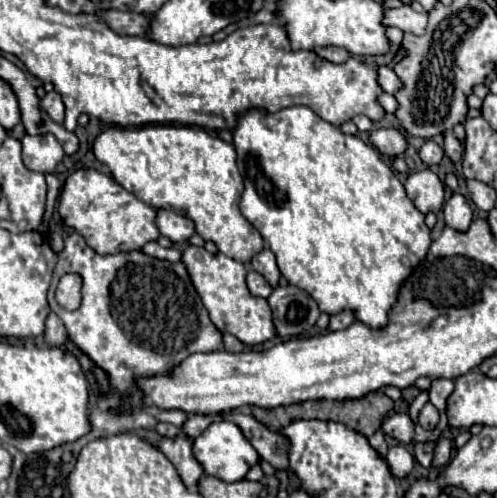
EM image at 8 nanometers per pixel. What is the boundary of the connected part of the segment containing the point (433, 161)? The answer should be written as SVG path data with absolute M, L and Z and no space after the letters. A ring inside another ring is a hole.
M426 141L426 143L422 145L422 149L420 149L420 159L422 159L428 167L438 165L438 163L442 161L442 157L444 157L444 151L442 151L442 147L440 147L436 141Z

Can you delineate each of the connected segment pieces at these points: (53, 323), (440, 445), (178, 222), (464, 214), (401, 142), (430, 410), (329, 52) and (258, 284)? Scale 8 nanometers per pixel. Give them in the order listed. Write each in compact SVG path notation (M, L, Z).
M52 313L52 315L48 317L44 337L46 337L46 341L48 341L50 345L56 345L56 347L62 347L62 345L64 345L64 341L68 339L66 327L64 327L64 323L58 319L58 315L54 315L54 313Z
M448 437L438 439L434 449L434 467L444 467L450 461L450 457L452 457L452 439Z
M158 211L158 231L172 243L186 243L194 233L194 223L174 211Z
M454 193L446 203L444 203L444 221L448 227L464 233L468 231L472 223L472 209L466 201L466 197Z
M376 129L370 139L372 139L372 145L382 155L390 155L390 157L404 155L406 147L408 147L406 137L398 129Z
M428 401L428 403L422 407L420 415L418 415L418 423L420 423L424 429L434 429L434 427L438 425L438 421L440 421L438 409Z
M318 47L316 53L322 57L322 59L328 59L332 63L344 63L346 59L350 59L350 53L342 47Z
M248 271L246 281L248 281L250 293L256 295L256 297L268 297L272 293L272 285L260 273L256 273L256 271Z

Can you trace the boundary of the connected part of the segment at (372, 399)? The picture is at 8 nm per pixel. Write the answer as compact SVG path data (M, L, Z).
M382 391L370 393L362 399L354 401L306 401L290 407L290 419L324 419L338 421L370 437L380 429L382 419L394 409L394 401L386 397Z

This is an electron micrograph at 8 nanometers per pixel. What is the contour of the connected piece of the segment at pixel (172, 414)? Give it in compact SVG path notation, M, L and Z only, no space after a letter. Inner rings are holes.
M160 411L160 413L156 415L156 419L158 419L158 421L172 423L172 425L176 425L178 429L182 429L188 417L186 417L186 415L182 415L182 411Z

